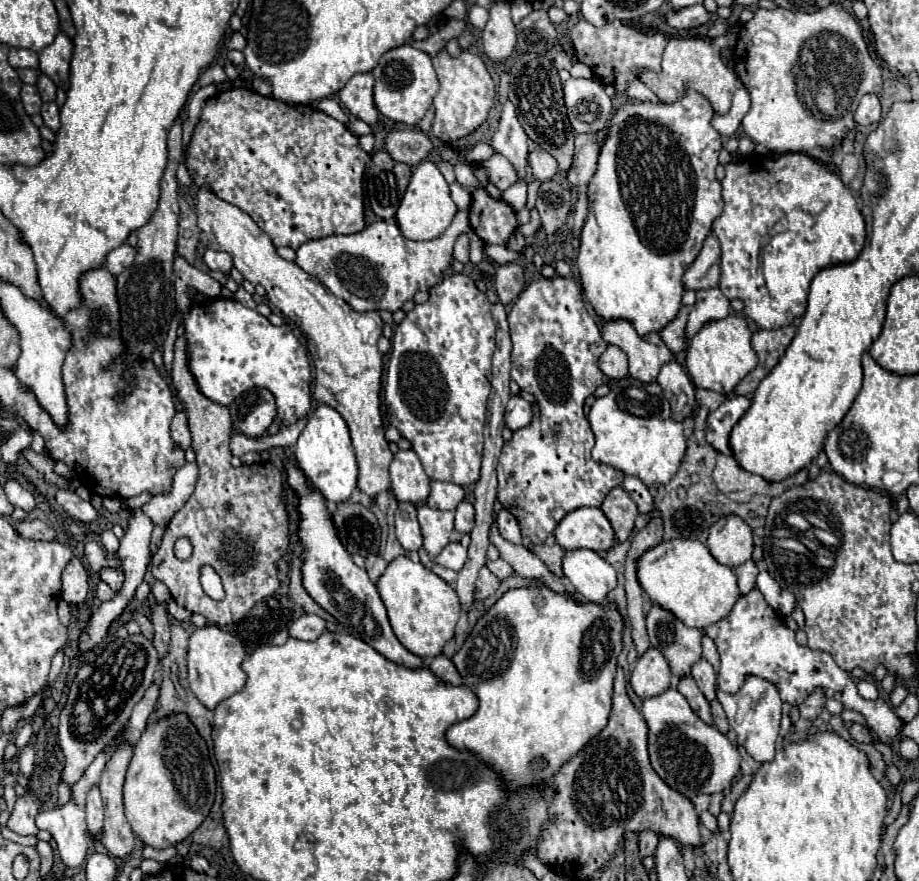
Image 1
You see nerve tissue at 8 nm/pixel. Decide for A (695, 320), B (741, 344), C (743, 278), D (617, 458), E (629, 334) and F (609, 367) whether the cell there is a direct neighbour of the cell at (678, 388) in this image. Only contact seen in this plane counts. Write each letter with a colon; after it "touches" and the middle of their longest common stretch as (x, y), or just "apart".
A: apart
B: touches (690, 377)
C: apart
D: touches (668, 401)
E: touches (660, 369)
F: apart

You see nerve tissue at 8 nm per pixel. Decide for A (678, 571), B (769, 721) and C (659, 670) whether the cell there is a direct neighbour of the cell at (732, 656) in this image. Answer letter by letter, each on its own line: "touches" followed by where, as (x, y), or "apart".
A: touches (723, 617)
B: touches (758, 677)
C: apart

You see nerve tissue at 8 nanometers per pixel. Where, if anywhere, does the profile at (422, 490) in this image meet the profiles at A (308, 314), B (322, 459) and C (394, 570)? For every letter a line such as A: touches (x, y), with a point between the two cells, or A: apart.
A: touches (389, 473)
B: apart
C: apart

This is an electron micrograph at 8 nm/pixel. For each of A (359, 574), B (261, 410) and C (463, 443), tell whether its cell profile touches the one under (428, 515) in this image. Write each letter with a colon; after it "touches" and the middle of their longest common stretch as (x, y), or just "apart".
A: apart
B: apart
C: apart

